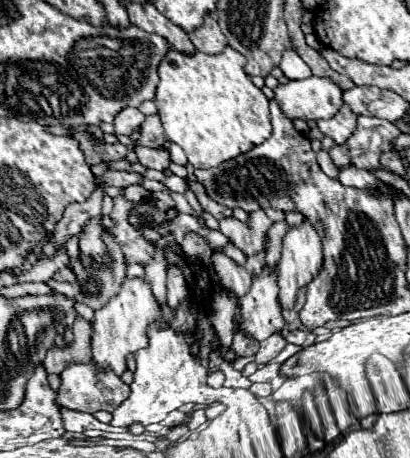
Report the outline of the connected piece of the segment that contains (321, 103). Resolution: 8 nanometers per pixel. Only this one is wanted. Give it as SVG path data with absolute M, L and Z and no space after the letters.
M311 76L307 80L279 84L275 90L275 100L291 120L321 120L333 118L339 112L345 104L341 94L343 90L331 78Z

